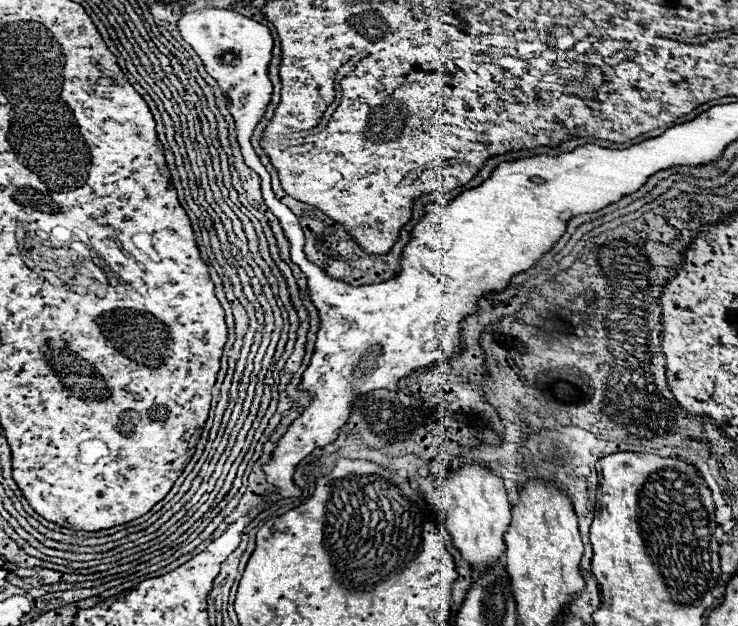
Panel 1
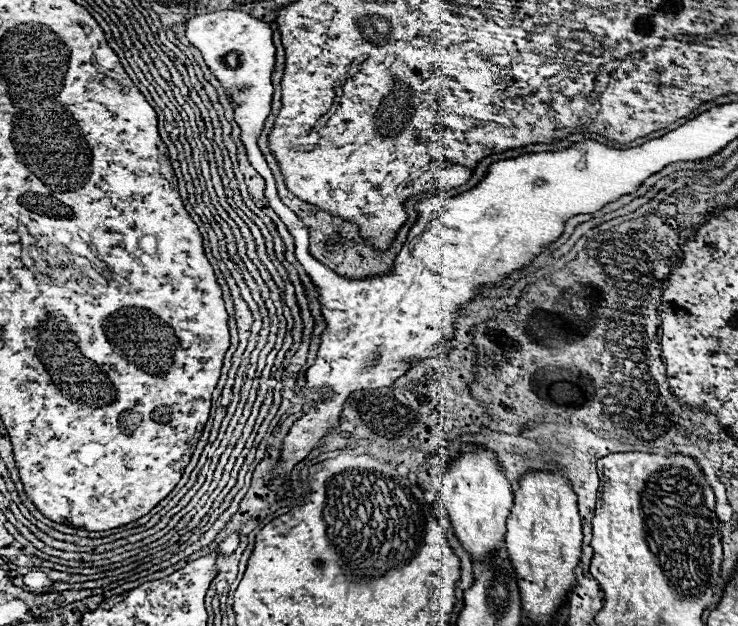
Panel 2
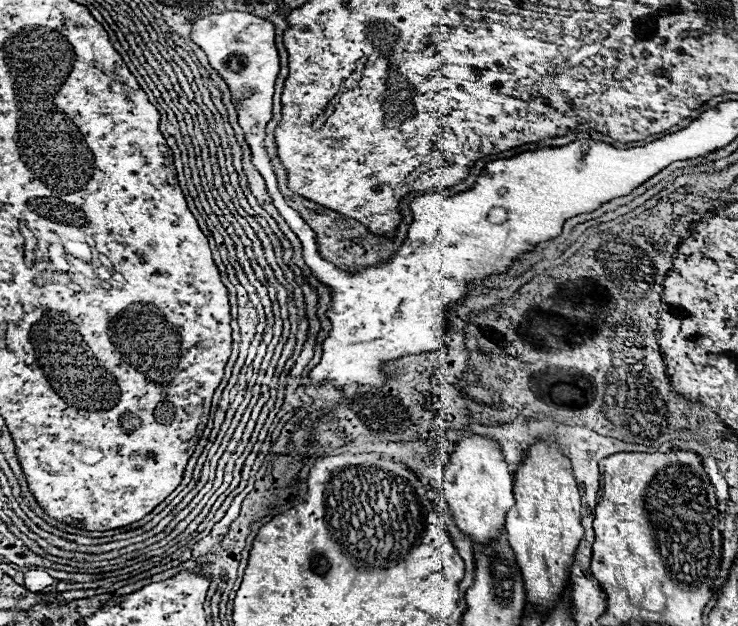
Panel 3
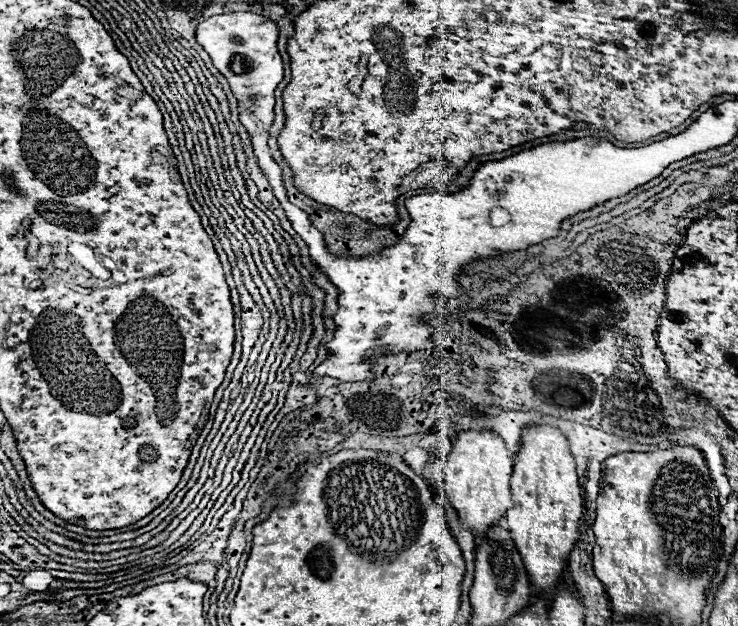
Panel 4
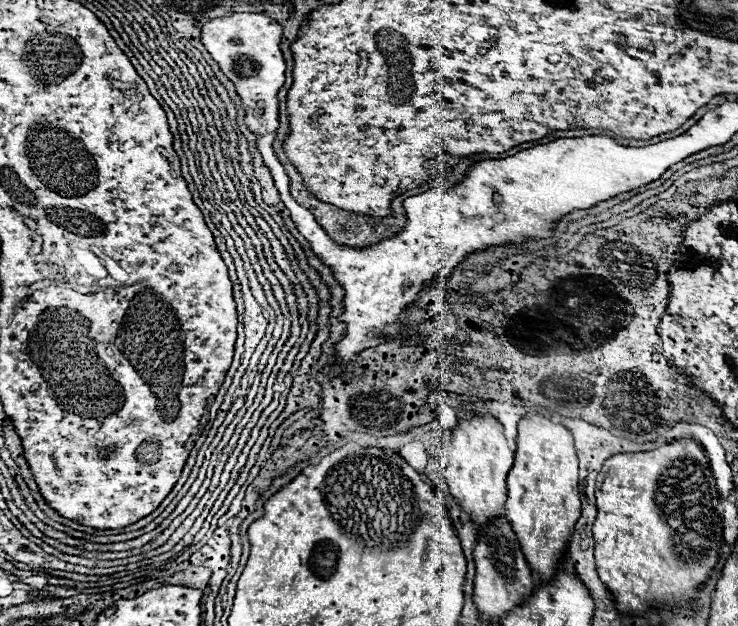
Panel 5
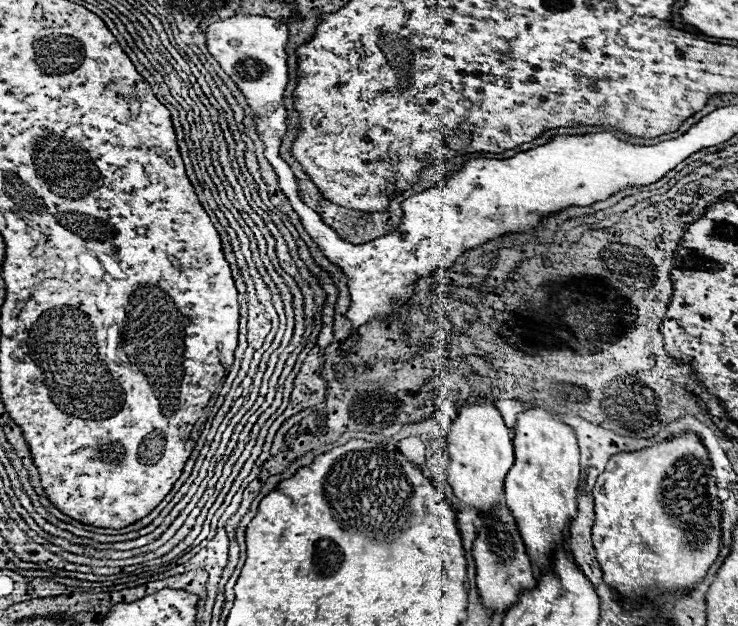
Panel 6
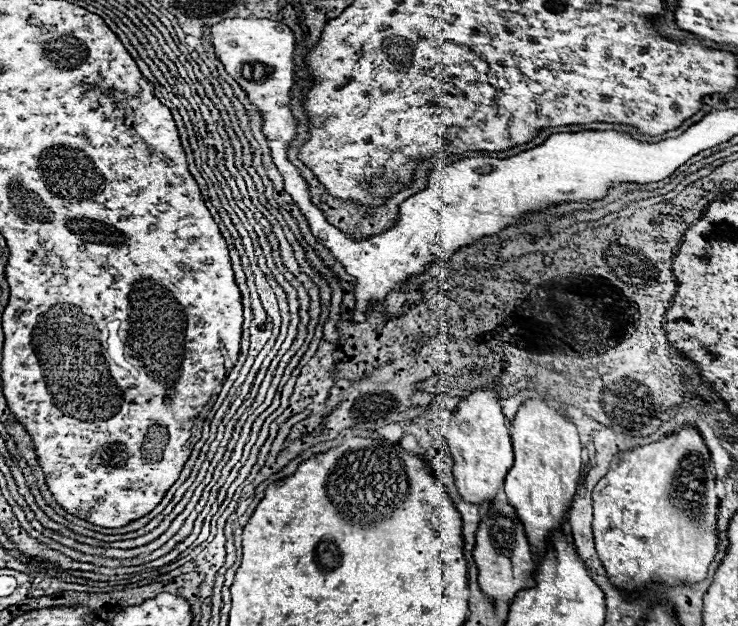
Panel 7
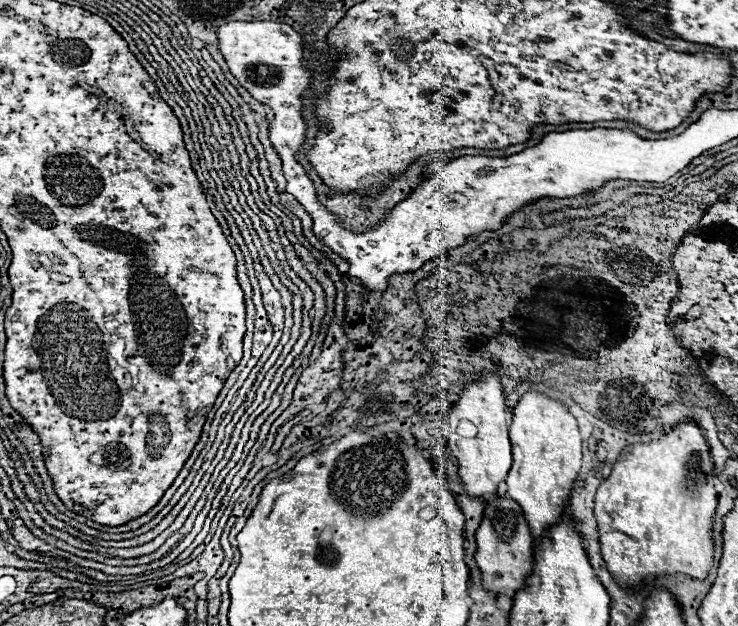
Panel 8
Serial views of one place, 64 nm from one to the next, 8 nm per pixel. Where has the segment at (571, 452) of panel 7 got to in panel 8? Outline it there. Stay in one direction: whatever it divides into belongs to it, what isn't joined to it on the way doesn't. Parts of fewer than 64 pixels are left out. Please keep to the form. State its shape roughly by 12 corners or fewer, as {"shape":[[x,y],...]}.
{"shape":[[568,406],[512,410],[508,494],[534,538],[560,520],[582,462]]}

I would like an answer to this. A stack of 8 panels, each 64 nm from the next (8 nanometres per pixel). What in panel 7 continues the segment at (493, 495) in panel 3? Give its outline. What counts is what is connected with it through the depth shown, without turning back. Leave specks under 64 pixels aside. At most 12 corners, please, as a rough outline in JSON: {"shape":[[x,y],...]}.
{"shape":[[494,388],[450,416],[454,482],[466,502],[492,500],[512,468]]}

